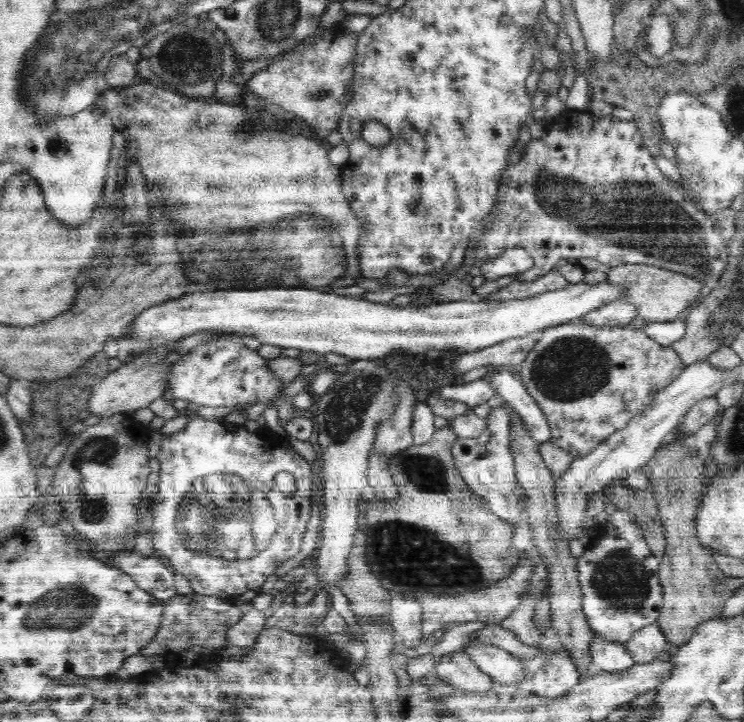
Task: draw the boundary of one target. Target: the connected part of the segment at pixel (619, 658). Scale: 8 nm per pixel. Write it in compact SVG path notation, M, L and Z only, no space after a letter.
M593 637L590 643L591 665L593 671L621 673L633 667L636 662L626 645Z

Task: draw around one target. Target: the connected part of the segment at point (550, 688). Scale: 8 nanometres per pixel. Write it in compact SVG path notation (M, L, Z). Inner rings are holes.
M561 647L550 655L550 660L546 660L542 670L538 670L534 675L532 693L540 697L558 698L568 693L581 679L572 657Z

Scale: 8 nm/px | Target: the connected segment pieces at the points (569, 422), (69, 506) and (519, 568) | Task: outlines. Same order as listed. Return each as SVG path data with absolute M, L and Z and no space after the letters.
M583 317L545 329L540 342L528 353L522 368L517 372L529 395L541 406L551 429L551 442L573 457L594 451L614 432L625 426L653 402L655 396L674 382L685 368L682 358L670 345L658 345L647 338L644 329L633 330L629 325L616 328L587 326Z
M118 413L109 417L102 417L94 426L86 427L74 437L72 444L67 447L63 459L54 468L55 475L48 492L54 501L61 506L70 530L78 532L88 542L93 550L105 550L110 555L116 552L132 552L133 538L136 537L137 506L145 496L144 486L148 469L148 444L152 428L136 422L130 414Z
M521 559L508 577L492 584L488 589L467 592L456 596L433 595L430 593L417 594L423 616L422 642L433 642L431 634L435 630L442 629L443 625L450 625L451 623L480 620L482 622L500 624L502 620L508 618L522 604L524 594L526 594L528 586L530 586L532 574L534 574L532 562Z

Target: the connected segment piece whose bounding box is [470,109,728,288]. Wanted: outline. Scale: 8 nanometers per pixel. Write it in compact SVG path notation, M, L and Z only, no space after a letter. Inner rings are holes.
M570 109L570 114L562 114L562 118L558 122L554 122L554 126L550 126L550 130L546 130L544 138L532 139L525 145L523 157L517 164L508 165L499 174L500 192L498 192L497 212L493 223L487 228L487 232L478 232L470 237L474 239L476 244L476 252L474 254L474 265L481 266L490 260L496 258L504 252L505 249L512 248L512 246L520 245L528 251L532 256L534 266L526 272L519 273L515 280L518 282L532 282L538 280L540 276L548 274L552 271L554 266L558 264L561 258L596 258L596 260L604 263L608 267L620 265L656 265L658 268L682 273L688 275L698 281L702 281L704 285L713 288L715 283L722 278L722 274L726 272L727 265L727 242L722 240L717 228L717 221L715 215L709 215L706 211L698 208L698 203L691 200L689 195L682 189L681 185L674 183L666 177L654 163L654 156L649 151L649 148L644 144L644 139L633 120L622 121L614 116L594 116L588 111L580 111Z

